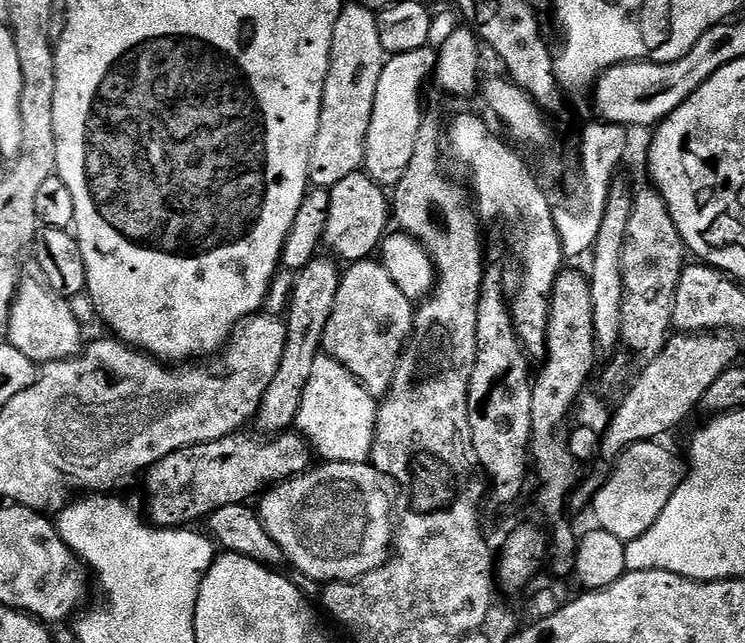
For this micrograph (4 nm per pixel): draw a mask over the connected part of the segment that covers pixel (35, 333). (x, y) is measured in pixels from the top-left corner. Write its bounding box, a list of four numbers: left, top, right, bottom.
[7,279,86,366]

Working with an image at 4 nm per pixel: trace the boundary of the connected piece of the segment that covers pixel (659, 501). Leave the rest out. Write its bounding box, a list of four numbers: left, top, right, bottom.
[590,440,682,542]

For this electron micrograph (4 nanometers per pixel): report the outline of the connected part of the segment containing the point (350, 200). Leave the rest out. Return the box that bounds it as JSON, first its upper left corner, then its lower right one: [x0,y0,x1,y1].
[323,170,390,262]

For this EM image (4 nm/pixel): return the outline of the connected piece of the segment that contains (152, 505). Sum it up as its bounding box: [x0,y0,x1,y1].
[147,431,314,528]

